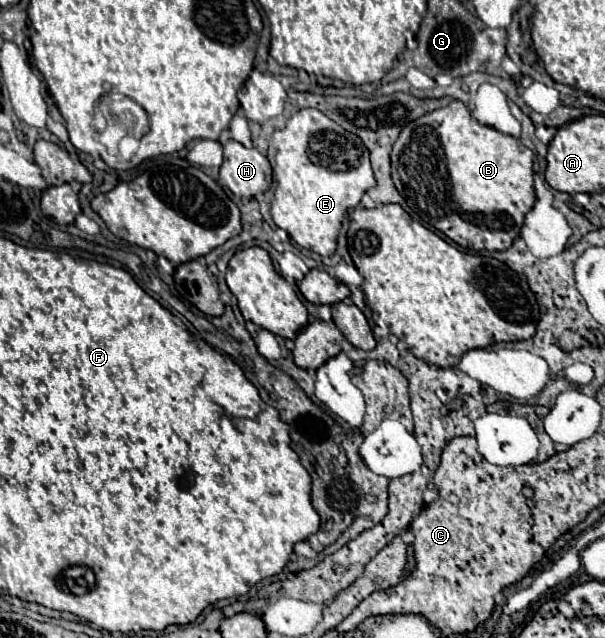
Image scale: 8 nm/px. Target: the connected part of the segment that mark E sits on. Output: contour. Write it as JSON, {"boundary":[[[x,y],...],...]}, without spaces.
{"boundary":[[[317,109],[297,111],[287,121],[285,129],[273,133],[271,145],[275,145],[273,175],[277,179],[275,199],[271,203],[271,217],[273,217],[275,225],[279,229],[287,231],[289,237],[299,247],[311,249],[323,257],[333,255],[335,247],[337,247],[337,235],[339,235],[339,229],[341,229],[341,223],[343,223],[347,211],[353,209],[355,205],[359,205],[363,193],[375,185],[367,147],[363,145],[363,141],[357,135],[341,129],[341,125],[337,125],[335,121],[325,117]]]}

